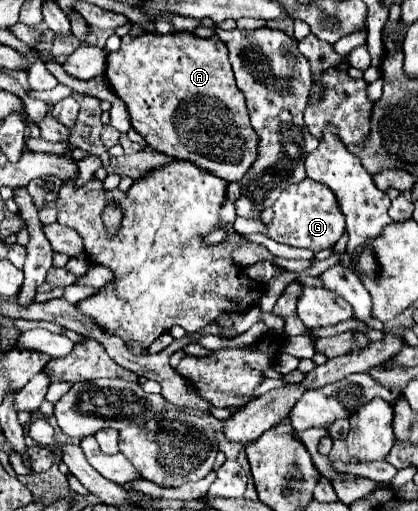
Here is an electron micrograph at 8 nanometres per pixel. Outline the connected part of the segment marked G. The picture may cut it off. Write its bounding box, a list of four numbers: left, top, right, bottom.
[234,180,346,252]

